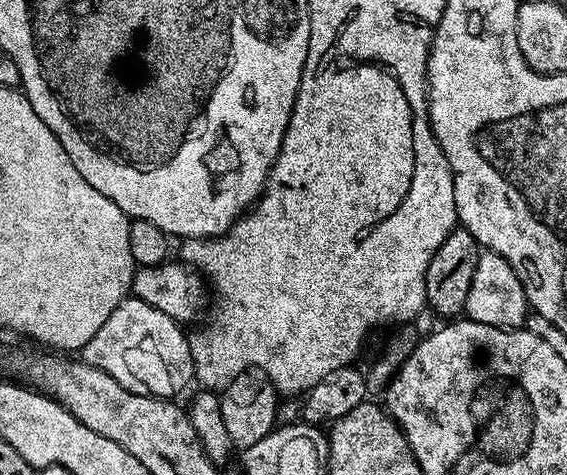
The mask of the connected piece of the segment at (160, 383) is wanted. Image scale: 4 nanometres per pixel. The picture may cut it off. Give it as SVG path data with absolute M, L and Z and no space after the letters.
M133 295L115 307L102 328L81 348L80 358L139 395L172 399L195 378L187 332L162 310Z

